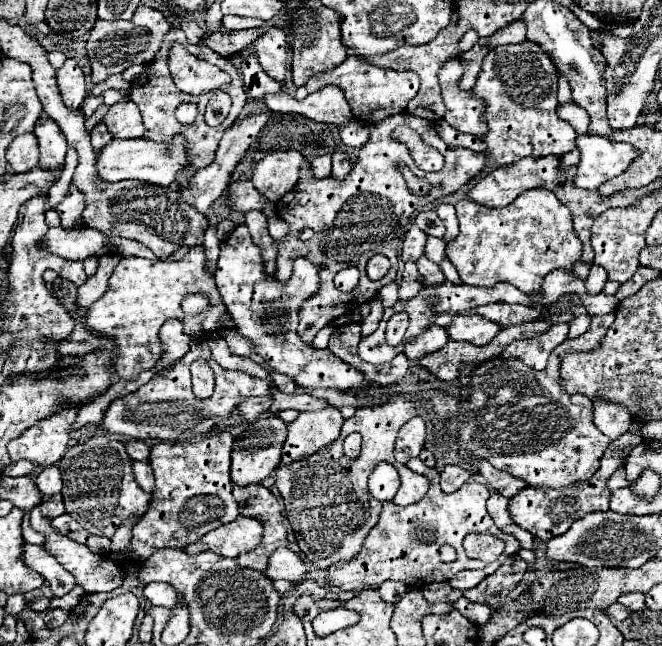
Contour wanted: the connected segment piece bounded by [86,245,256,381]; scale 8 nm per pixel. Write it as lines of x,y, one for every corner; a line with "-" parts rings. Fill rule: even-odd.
192,247
188,255
184,255
180,261
150,261
140,257
122,257
116,265
108,291
88,307
86,311
86,325
94,333
102,333
108,339
112,339
114,351
116,351
115,371
120,379
132,381
138,373
152,369
160,357
160,341
158,331
164,321
168,319
182,319
185,333
196,339
210,337
214,331
219,331
232,347
232,353
244,355
244,357
256,357
254,347
250,347
248,339
242,339
238,331
234,329
218,329
218,317
224,311
224,305
218,295
218,305
210,305
206,315
188,317
182,311
182,299
188,293
200,293
200,291
216,291
214,277
204,271
204,247
-
240,341
240,345
238,345

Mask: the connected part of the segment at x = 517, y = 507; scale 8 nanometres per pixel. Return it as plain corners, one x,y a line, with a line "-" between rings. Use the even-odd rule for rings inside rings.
632,421
630,431
626,431
622,437
618,437
608,447
608,451
606,451
606,455
602,459
602,467
594,473
594,477
588,483
584,483
584,485
572,485
572,487
564,487
564,489
536,489
536,487
526,487
516,497
512,497
512,501
510,501
510,517
514,519
514,523
518,523
518,527
530,531
538,541
546,543
548,539
566,533
566,529
576,519
580,519
580,517
584,517
584,515
588,515
592,511
606,511
610,495
612,495
612,491
606,487
606,481
626,461
626,453
622,449
634,449
642,441
644,439
640,435
640,423
-
614,453
624,453
624,457
618,457

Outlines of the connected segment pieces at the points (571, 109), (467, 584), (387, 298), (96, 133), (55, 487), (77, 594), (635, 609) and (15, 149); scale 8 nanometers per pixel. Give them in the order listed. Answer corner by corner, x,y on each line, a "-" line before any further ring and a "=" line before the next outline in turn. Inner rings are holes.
568,101
568,103
558,105
556,111
558,111
558,117
560,117
562,121
568,121
568,123
576,129
578,135
584,135
584,133
588,131
590,115
588,115
582,107
578,107
574,101
=
460,571
460,573
454,575
448,583
450,583
450,587
454,587
454,589
466,591
466,589
476,587
484,577
486,577
484,571
=
396,283
386,285
386,287
380,291
380,299
382,299
382,307
384,307
384,309
396,305
396,301
398,301
398,287
396,287
=
98,123
96,125
96,129
90,133
92,135
92,147
94,147
94,151
98,153
110,139
112,139
112,135
106,131
106,127
104,127
104,123
=
56,465
44,467
40,475
36,475
36,485
42,493
60,493
62,489
62,479
60,479
60,469
=
78,585
78,587
74,587
66,597
52,599
48,611
52,611
52,609
66,609
66,611
70,611
70,609
74,609
74,607
82,601
82,597
84,597
84,591
82,591
82,587
=
626,593
618,599
618,603
622,603
624,607
628,607
634,615
638,615
638,619
644,623
646,619
640,615
640,611
646,611
646,605
644,605
644,593
=
24,133
18,135
8,151
6,151
6,159
12,167
14,173
26,173
30,171
34,165
38,165
40,159
40,151
38,151
38,139
32,133

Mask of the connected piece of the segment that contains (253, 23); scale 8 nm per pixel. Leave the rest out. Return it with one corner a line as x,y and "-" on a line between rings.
224,17
222,25
228,31
240,31
240,29
250,29
250,27
264,27
266,21
262,19
248,19
248,17

